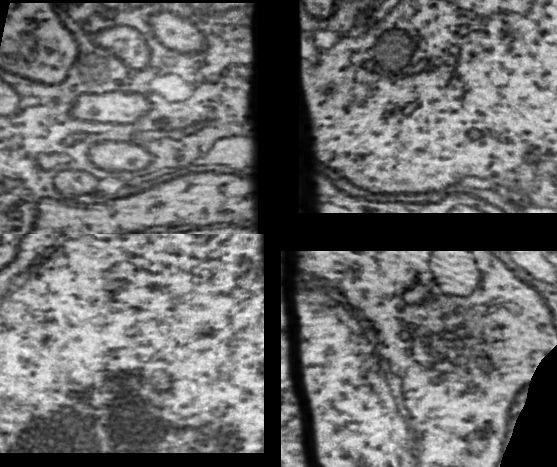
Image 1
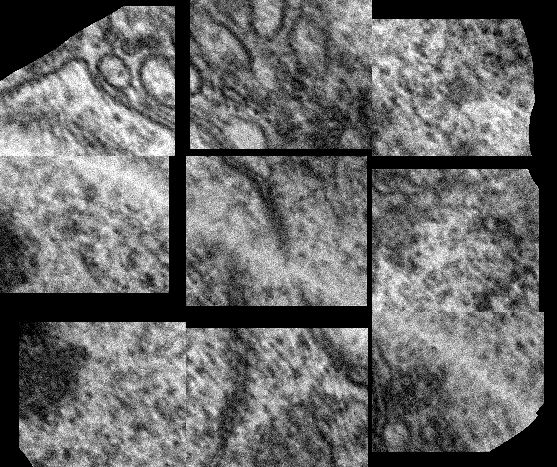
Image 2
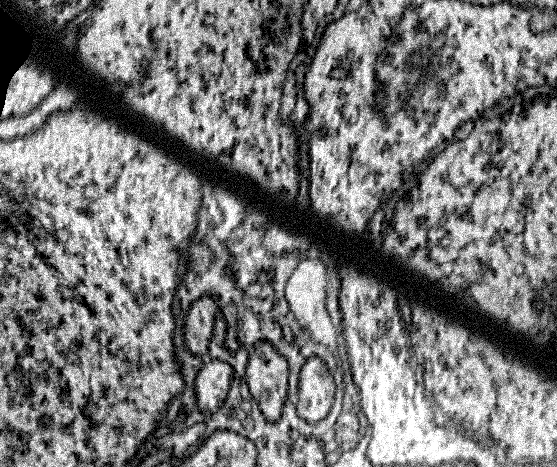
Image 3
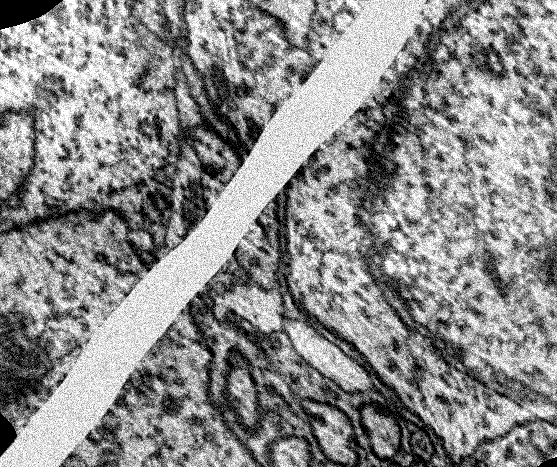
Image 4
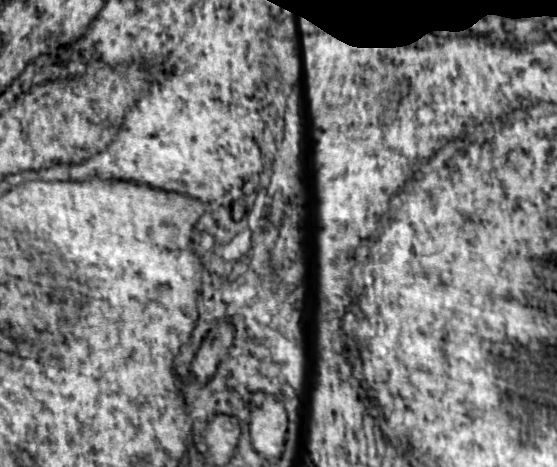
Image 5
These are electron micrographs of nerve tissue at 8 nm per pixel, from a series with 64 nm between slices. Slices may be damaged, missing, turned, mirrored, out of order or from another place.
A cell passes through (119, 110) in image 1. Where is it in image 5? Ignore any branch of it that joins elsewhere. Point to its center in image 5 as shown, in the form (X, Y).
(270, 417)

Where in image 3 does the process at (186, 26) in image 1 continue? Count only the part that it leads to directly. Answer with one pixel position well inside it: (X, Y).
(199, 324)

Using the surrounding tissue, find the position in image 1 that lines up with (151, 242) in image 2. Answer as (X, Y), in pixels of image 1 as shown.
(247, 275)

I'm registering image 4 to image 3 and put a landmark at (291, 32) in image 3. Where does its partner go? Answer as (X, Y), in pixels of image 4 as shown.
(159, 26)

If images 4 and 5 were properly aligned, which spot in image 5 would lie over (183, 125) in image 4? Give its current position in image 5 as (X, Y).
(284, 152)

